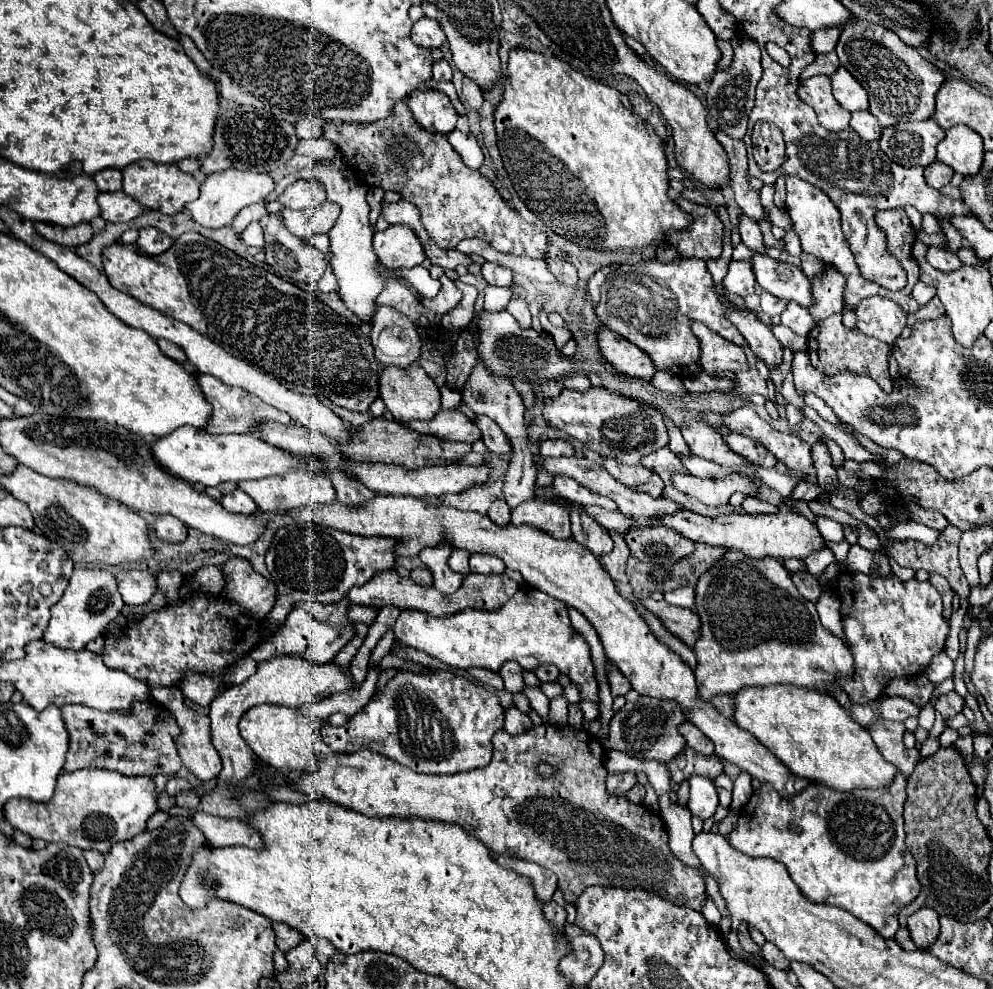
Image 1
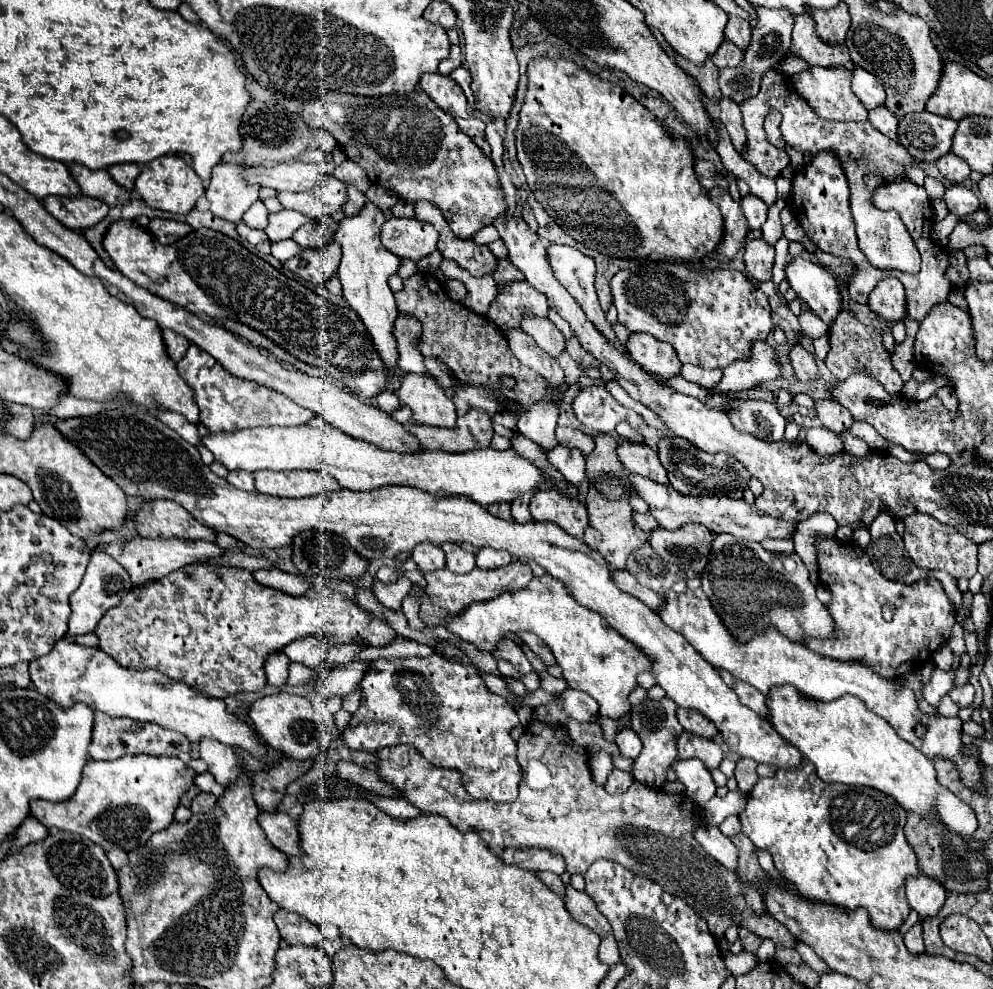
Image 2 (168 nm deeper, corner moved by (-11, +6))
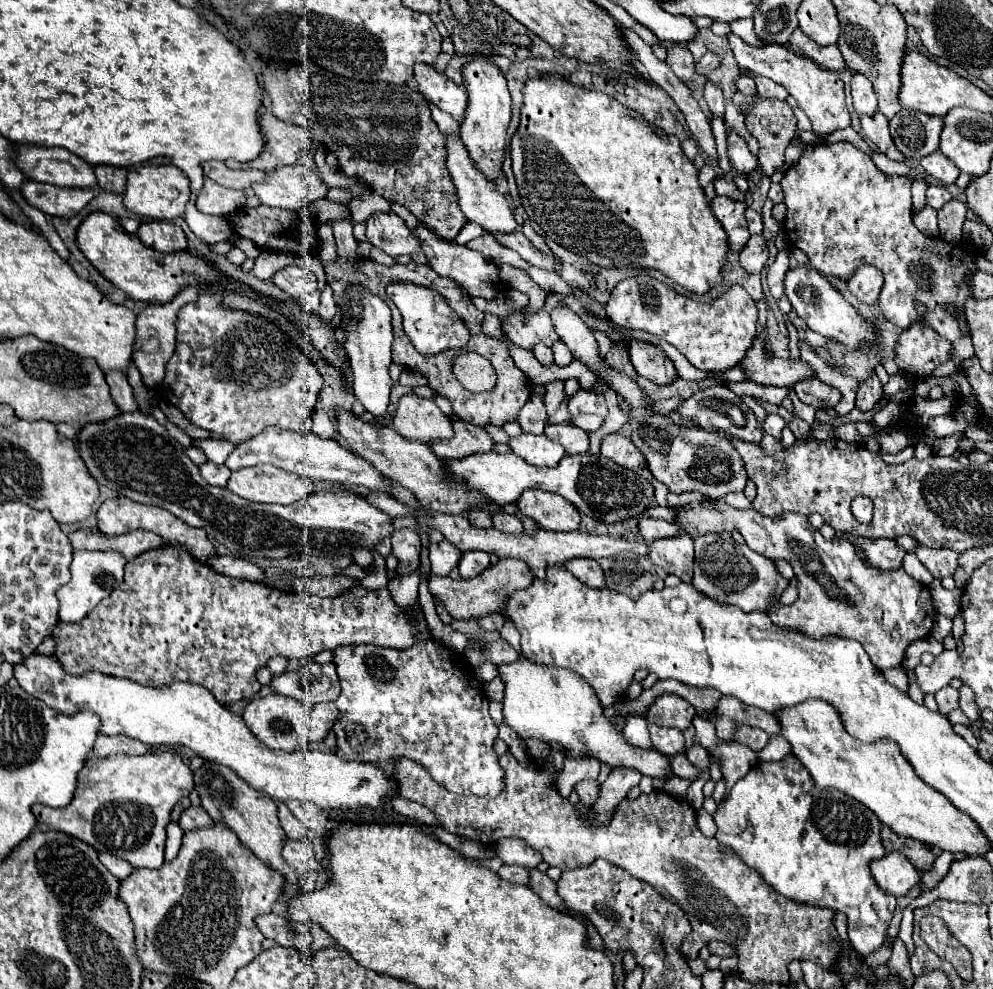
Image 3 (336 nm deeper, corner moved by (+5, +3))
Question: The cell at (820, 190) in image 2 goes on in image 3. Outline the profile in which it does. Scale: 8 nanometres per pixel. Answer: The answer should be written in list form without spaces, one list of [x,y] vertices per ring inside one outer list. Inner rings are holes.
[[[824,143],[824,145],[804,145],[800,161],[788,167],[780,185],[786,203],[784,231],[790,243],[808,255],[810,265],[818,273],[822,273],[824,277],[836,277],[840,281],[846,281],[848,277],[852,277],[856,269],[860,269],[860,265],[872,265],[880,269],[884,275],[882,313],[890,323],[906,329],[914,321],[926,321],[932,329],[936,329],[936,333],[940,333],[948,341],[956,341],[962,335],[968,335],[968,325],[964,317],[956,319],[942,307],[946,303],[954,303],[962,309],[964,301],[970,297],[964,275],[976,269],[968,259],[968,251],[972,247],[966,245],[964,251],[962,243],[952,245],[946,243],[944,239],[930,239],[916,229],[916,225],[912,223],[914,211],[910,201],[912,181],[908,177],[884,175],[868,155],[864,155],[850,143],[832,143],[832,145]],[[914,299],[918,299],[928,307],[924,319],[916,317]]]

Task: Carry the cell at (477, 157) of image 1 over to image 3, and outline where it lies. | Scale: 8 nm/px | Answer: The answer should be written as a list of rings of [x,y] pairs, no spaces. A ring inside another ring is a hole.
[[[430,105],[430,111],[432,111],[432,119],[436,121],[436,125],[442,133],[452,133],[452,129],[458,129],[458,121],[454,121],[448,113],[440,113],[440,109],[436,105]]]

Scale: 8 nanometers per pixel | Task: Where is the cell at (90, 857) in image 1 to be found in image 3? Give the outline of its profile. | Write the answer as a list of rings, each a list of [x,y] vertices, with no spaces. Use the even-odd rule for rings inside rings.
[[[100,853],[100,861],[118,879],[124,879],[124,877],[128,877],[128,873],[134,871],[134,867],[128,861],[124,861],[116,855],[110,855],[110,853]]]

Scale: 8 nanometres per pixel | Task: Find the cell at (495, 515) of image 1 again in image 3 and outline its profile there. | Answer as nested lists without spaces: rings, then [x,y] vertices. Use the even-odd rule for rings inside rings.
[[[472,509],[468,513],[468,521],[474,525],[474,527],[482,527],[482,529],[488,529],[492,527],[492,515],[488,511],[482,511],[482,509]]]

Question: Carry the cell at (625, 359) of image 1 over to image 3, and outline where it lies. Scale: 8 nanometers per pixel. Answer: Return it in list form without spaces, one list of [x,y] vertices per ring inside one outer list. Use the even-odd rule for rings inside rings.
[[[632,339],[628,343],[628,357],[630,357],[636,373],[650,379],[652,383],[666,385],[678,377],[672,361],[658,347],[654,347],[650,343]]]

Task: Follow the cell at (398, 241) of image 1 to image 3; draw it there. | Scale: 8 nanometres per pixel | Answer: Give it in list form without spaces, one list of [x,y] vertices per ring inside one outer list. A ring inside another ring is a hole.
[[[376,213],[366,221],[368,241],[390,257],[420,253],[420,239],[394,213]]]

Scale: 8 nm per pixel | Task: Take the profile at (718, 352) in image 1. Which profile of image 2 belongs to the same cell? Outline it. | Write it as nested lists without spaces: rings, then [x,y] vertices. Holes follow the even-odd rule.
[[[756,342],[752,348],[750,362],[734,362],[732,366],[724,368],[722,380],[708,392],[714,394],[728,394],[748,390],[756,384],[770,382],[782,378],[780,360],[776,350],[768,342]]]

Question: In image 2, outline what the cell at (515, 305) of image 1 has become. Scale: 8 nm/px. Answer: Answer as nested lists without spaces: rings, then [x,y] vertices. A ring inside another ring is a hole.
[[[524,318],[524,332],[530,334],[536,344],[550,356],[560,356],[566,348],[562,332],[548,318]]]

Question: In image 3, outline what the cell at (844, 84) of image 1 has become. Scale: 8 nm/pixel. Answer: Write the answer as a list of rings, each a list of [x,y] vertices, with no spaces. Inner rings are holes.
[[[860,73],[852,75],[852,103],[856,113],[870,115],[876,111],[876,95],[874,95],[872,83]]]

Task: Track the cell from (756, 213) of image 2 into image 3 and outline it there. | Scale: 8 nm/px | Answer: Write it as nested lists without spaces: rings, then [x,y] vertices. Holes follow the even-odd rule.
[[[718,177],[714,181],[714,187],[716,187],[716,195],[724,195],[724,197],[736,199],[736,201],[744,201],[746,199],[746,195],[742,191],[738,191],[738,187],[732,181],[728,181],[724,177]]]

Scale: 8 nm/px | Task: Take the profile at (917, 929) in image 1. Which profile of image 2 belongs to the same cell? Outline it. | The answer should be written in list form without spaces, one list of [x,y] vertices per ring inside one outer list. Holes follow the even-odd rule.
[[[918,874],[918,876],[908,876],[904,880],[906,886],[906,898],[910,902],[910,906],[922,916],[930,916],[930,914],[938,914],[940,906],[946,900],[946,890],[944,886],[940,886],[940,882],[932,880],[926,874]]]

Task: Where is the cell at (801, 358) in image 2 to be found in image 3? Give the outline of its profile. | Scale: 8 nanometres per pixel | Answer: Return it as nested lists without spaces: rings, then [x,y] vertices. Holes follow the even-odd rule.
[[[808,377],[808,381],[798,381],[794,385],[794,391],[802,403],[812,405],[816,409],[836,407],[836,403],[840,401],[840,391],[836,387],[826,385],[814,377]]]

